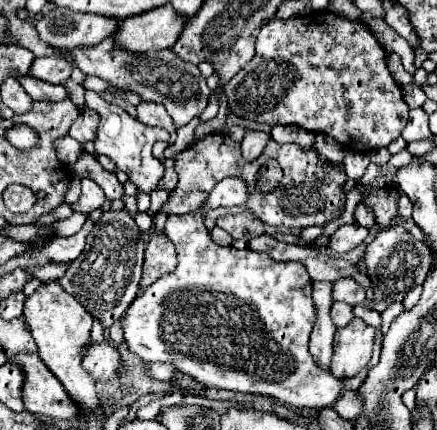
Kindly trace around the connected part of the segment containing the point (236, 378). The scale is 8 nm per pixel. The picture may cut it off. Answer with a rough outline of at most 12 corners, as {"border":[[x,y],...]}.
{"border":[[170,215],[178,267],[124,315],[144,361],[206,387],[328,407],[302,263]]}

